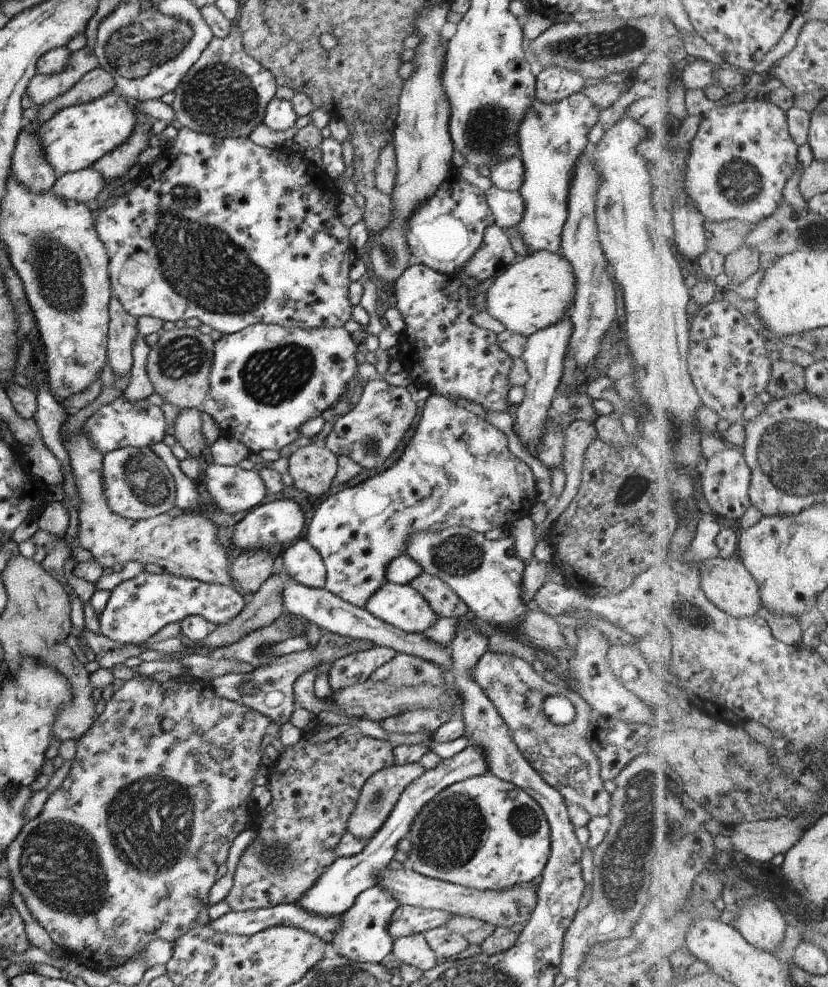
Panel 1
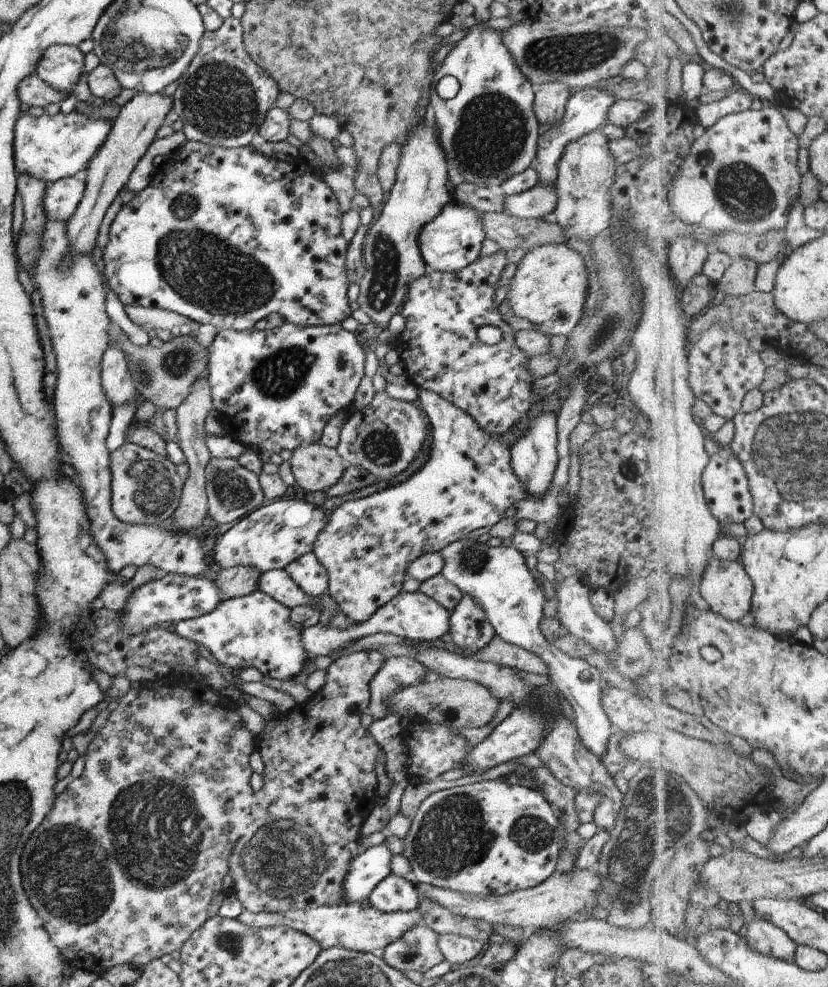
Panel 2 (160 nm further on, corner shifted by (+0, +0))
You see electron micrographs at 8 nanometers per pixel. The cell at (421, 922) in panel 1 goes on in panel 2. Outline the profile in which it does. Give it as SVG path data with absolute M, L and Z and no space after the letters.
M352 902L341 905L321 905L311 909L301 909L297 906L286 912L272 913L263 911L259 914L242 912L235 920L248 927L274 927L281 925L289 929L295 929L310 936L321 949L341 947L348 951L361 951L369 953L373 948L383 948L391 941L397 940L408 928L416 925L420 917L419 911L397 911L394 913L381 912L379 909L361 908L362 904Z

